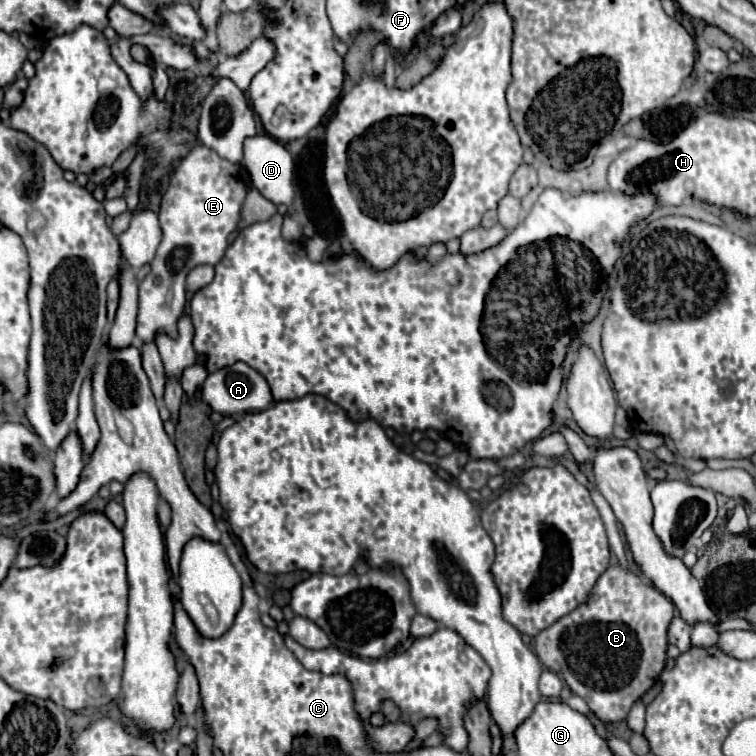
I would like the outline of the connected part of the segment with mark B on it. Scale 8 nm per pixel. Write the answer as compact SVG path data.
M614 565L600 575L586 603L534 637L536 655L544 667L560 675L568 687L588 703L588 707L602 723L614 723L626 719L630 707L656 683L662 669L666 667L666 633L672 617L674 603L666 595L662 595L656 587L644 583L632 571Z

